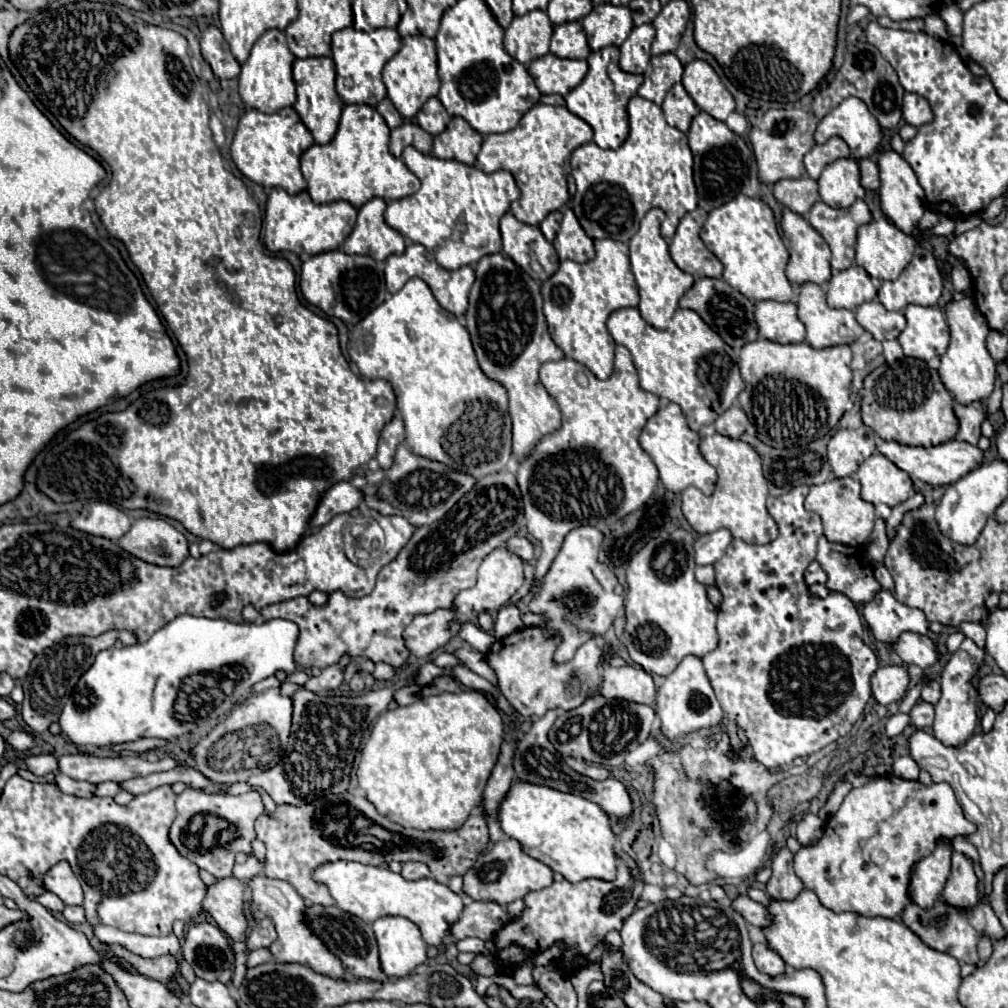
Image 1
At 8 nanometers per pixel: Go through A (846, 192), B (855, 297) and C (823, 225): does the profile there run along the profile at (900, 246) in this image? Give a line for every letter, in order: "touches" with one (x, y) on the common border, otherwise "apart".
A: apart
B: touches (862, 267)
C: touches (856, 239)

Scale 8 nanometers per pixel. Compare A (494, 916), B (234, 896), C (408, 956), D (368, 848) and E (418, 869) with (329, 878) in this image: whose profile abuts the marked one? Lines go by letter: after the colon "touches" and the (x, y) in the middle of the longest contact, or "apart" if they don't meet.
A: touches (454, 921)
B: apart
C: touches (407, 919)
D: touches (336, 861)
E: touches (413, 880)

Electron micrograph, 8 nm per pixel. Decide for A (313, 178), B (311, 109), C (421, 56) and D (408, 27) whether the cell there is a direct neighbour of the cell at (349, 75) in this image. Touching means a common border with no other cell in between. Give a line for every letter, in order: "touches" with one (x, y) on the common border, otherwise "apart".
A: touches (360, 103)
B: touches (334, 81)
C: touches (385, 64)
D: touches (398, 32)

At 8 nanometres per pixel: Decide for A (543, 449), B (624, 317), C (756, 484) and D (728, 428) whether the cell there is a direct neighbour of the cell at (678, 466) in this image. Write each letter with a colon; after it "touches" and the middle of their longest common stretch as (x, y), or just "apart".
A: touches (644, 449)
B: touches (683, 415)
C: touches (707, 463)
D: apart

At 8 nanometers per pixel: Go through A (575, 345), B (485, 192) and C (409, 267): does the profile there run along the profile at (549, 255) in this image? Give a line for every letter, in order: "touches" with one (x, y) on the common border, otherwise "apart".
A: touches (553, 274)
B: touches (500, 231)
C: apart

